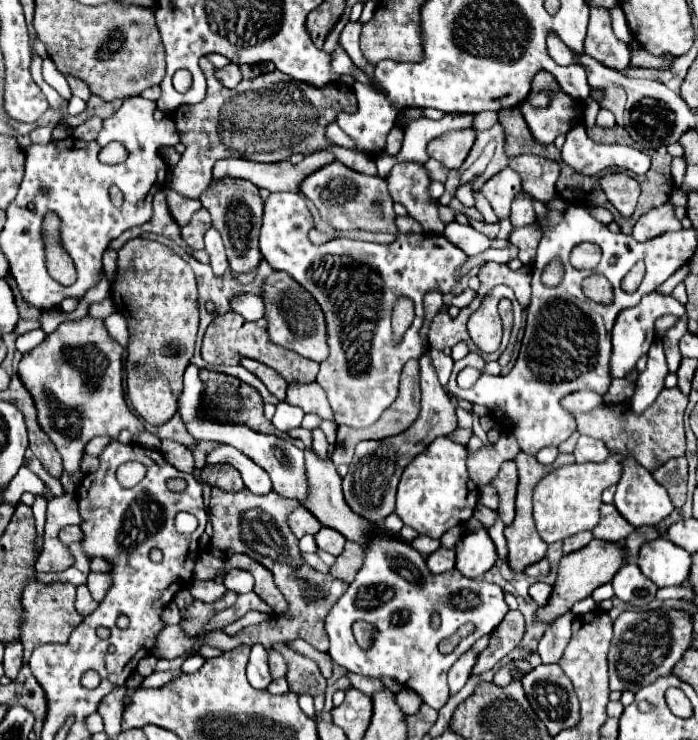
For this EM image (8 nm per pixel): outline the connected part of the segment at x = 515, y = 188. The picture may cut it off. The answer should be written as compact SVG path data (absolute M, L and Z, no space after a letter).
M504 168L496 176L492 176L484 186L482 186L482 196L492 204L496 216L500 220L506 220L510 216L510 202L512 198L522 192L520 176L512 168Z

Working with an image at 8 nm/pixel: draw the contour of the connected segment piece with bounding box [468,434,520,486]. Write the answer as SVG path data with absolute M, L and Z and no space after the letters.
M502 434L496 444L484 446L476 454L468 454L468 472L472 476L472 482L476 486L490 484L490 480L496 476L500 464L504 460L514 458L518 450L520 448L518 448L516 440L512 440L512 436L508 436L508 434Z

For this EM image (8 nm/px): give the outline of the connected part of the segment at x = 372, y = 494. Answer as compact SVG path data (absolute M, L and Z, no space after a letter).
M428 292L424 296L424 324L420 328L420 338L426 340L424 344L424 352L418 358L420 364L420 386L422 386L422 410L420 416L416 418L416 422L402 434L384 438L384 440L364 440L358 442L356 452L354 452L354 460L350 464L350 472L344 476L344 498L348 502L348 506L362 518L372 520L372 522L380 522L384 520L388 514L394 512L394 500L396 500L396 486L400 482L400 476L404 472L404 468L410 464L410 460L420 454L420 450L424 450L428 446L428 442L432 442L438 436L446 436L448 432L452 432L456 428L456 414L454 414L454 404L450 400L450 396L444 392L442 384L438 382L436 370L432 366L432 358L430 358L430 346L428 346L428 330L432 324L432 318L440 312L440 308L444 306L442 302L442 294L440 292Z

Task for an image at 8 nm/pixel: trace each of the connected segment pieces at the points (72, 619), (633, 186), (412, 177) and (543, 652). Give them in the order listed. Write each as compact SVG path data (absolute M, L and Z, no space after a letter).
M54 582L50 586L42 584L28 584L28 588L22 594L24 600L24 626L22 626L22 646L24 646L24 664L28 662L28 656L36 646L48 644L48 642L66 642L68 632L76 628L76 624L82 622L82 616L78 616L74 608L76 600L76 586L74 584L60 584Z
M604 174L600 178L602 190L606 192L610 204L622 214L622 216L630 216L636 208L640 196L640 186L634 178L630 178L628 174Z
M400 162L386 176L392 200L404 204L408 214L422 224L424 232L442 234L444 224L440 222L438 210L428 196L428 180L426 168L416 162Z
M568 612L548 626L548 630L544 632L544 636L538 644L538 654L542 658L542 664L552 664L552 662L558 662L562 658L564 648L570 642L572 620L574 620L574 614Z

